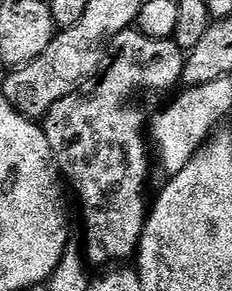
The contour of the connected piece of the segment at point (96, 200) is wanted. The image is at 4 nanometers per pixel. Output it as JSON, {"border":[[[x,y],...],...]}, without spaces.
{"border":[[[130,27],[122,34],[113,36],[112,39],[108,41],[108,51],[96,75],[85,79],[79,88],[76,88],[70,94],[66,94],[66,98],[54,102],[54,106],[50,106],[50,110],[42,118],[42,127],[46,134],[46,142],[50,142],[50,150],[56,159],[56,166],[60,169],[63,179],[67,181],[70,188],[70,183],[72,183],[72,188],[76,191],[77,198],[80,199],[80,212],[84,215],[84,248],[82,247],[82,252],[89,265],[104,264],[100,266],[116,266],[121,262],[131,261],[128,259],[130,259],[131,256],[133,259],[133,257],[137,255],[144,223],[148,221],[148,210],[150,207],[150,195],[148,196],[148,152],[150,156],[150,144],[146,139],[146,120],[144,124],[144,112],[136,105],[136,96],[142,95],[143,92],[168,92],[176,83],[179,85],[184,79],[185,59],[186,53],[171,39],[159,40],[158,38],[150,38],[147,37],[146,34],[137,31],[135,27]]]}

